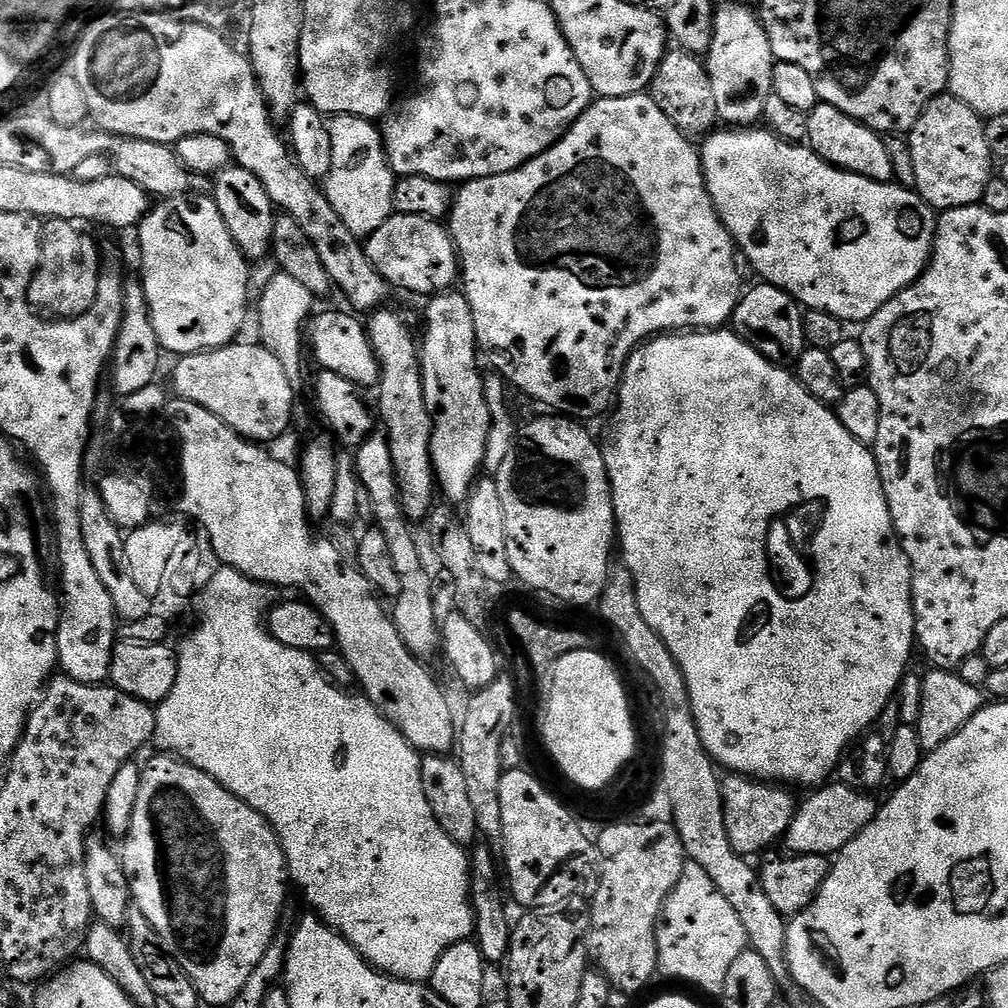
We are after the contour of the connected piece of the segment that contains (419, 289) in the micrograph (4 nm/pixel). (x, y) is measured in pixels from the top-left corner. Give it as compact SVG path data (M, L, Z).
M389 216L373 236L367 237L366 251L374 270L378 270L378 274L389 285L396 287L397 284L423 298L449 291L462 272L451 231L443 223L428 220L424 216Z

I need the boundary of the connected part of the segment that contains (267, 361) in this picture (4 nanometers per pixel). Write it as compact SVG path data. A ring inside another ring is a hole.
M233 342L224 348L215 348L209 352L195 352L192 356L182 356L175 361L176 369L172 372L172 384L176 387L175 395L182 400L198 402L210 414L222 418L226 426L233 428L238 435L249 442L265 442L276 440L288 427L293 427L292 405L294 389L290 386L290 378L286 378L286 370L278 363L278 358L266 350L263 343L240 344Z

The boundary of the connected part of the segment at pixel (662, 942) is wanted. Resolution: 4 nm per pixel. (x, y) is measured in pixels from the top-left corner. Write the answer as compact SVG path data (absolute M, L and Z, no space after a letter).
M685 859L682 878L678 878L674 890L664 900L656 926L656 949L656 967L661 977L685 980L715 994L723 993L726 973L738 954L749 951L746 929L738 914L698 862Z

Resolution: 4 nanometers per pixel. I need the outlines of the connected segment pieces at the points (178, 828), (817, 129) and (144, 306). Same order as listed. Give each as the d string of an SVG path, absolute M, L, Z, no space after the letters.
M156 754L156 757L149 762L148 768L146 764L142 771L133 820L122 841L124 841L124 852L122 848L124 873L128 875L128 884L132 888L135 908L142 910L142 914L146 914L146 922L150 922L150 926L154 926L154 930L158 930L158 938L163 942L168 955L180 963L182 970L186 970L190 982L194 982L194 990L205 1005L226 1006L230 1002L234 1002L234 998L238 998L242 986L246 986L250 974L254 974L254 966L258 966L258 962L262 962L262 954L266 954L266 950L278 935L276 927L280 924L280 915L284 912L284 899L288 896L288 888L290 889L288 863L284 857L280 839L276 837L276 831L268 825L268 819L262 814L258 814L258 810L254 810L234 794L230 794L230 790L226 790L218 781L210 778L210 774L198 770L194 765L181 760L179 756Z
M817 104L814 111L808 113L808 121L810 134L807 147L821 156L827 164L883 184L893 179L894 166L890 162L890 150L886 150L886 139L881 133L870 130L862 122L842 114L842 110L829 104Z
M132 278L125 279L122 326L110 361L110 380L112 376L117 397L137 394L144 387L149 387L160 372L160 356L162 357L162 349L158 342L158 334L154 330L154 322L150 318L150 306L146 302L144 284Z

